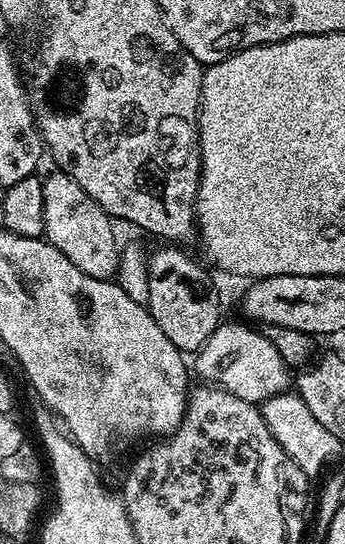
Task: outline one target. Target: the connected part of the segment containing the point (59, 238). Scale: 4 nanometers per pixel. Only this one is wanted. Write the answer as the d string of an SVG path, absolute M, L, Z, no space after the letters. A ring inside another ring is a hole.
M59 169L53 175L44 175L44 234L60 252L82 273L99 279L112 279L120 267L120 244L114 235L114 221L100 205L86 193L78 181L74 181Z

